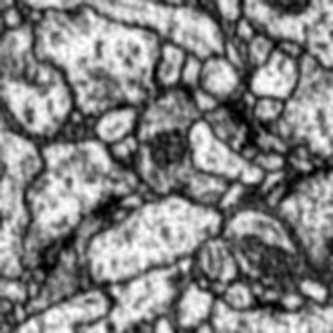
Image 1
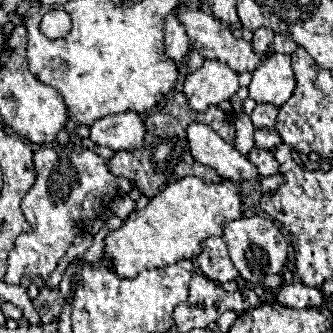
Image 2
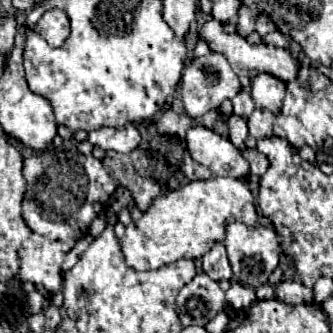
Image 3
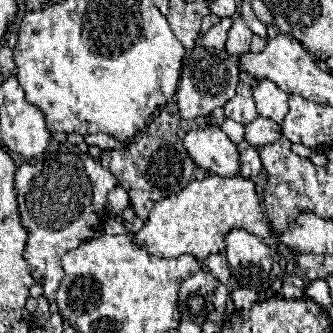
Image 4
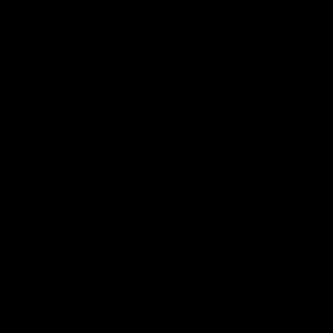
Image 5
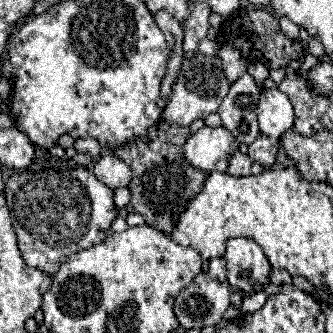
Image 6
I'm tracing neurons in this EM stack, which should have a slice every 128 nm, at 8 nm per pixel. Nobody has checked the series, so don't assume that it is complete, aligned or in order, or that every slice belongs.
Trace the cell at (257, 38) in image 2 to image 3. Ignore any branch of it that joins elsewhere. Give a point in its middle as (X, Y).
(264, 25)

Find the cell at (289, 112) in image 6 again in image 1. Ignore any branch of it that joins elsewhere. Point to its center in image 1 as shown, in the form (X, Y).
(277, 79)

